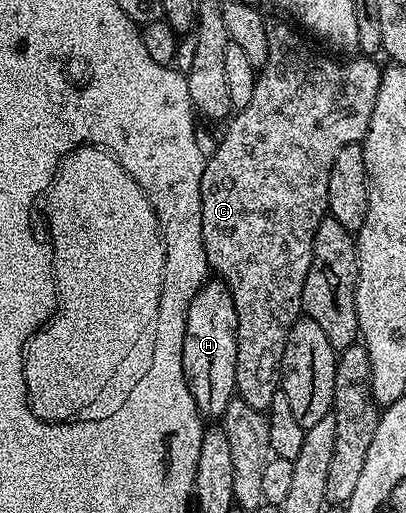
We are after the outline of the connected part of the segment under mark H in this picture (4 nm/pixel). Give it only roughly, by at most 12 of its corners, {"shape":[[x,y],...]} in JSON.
{"shape":[[224,280],[189,304],[183,369],[204,418],[236,399],[237,310]]}

